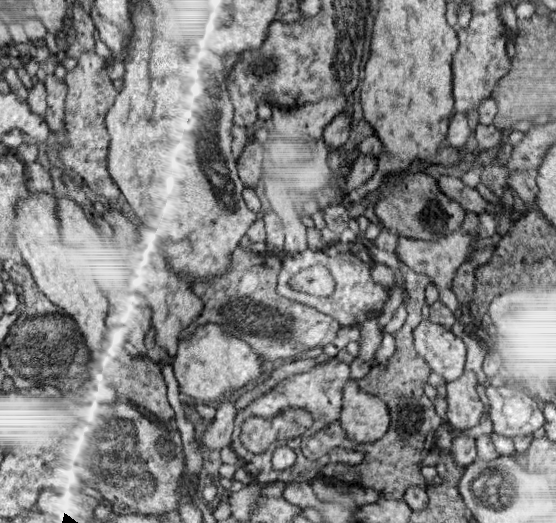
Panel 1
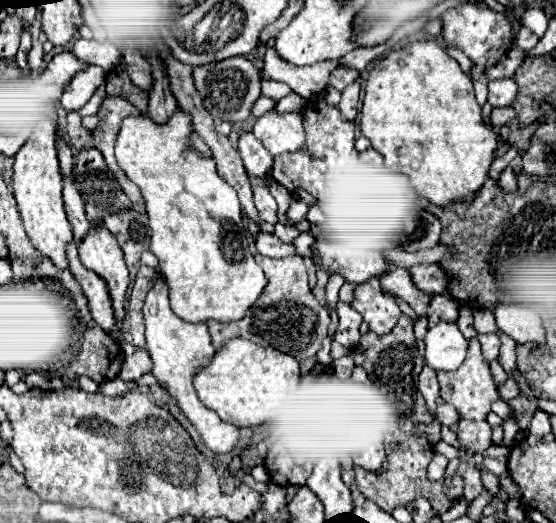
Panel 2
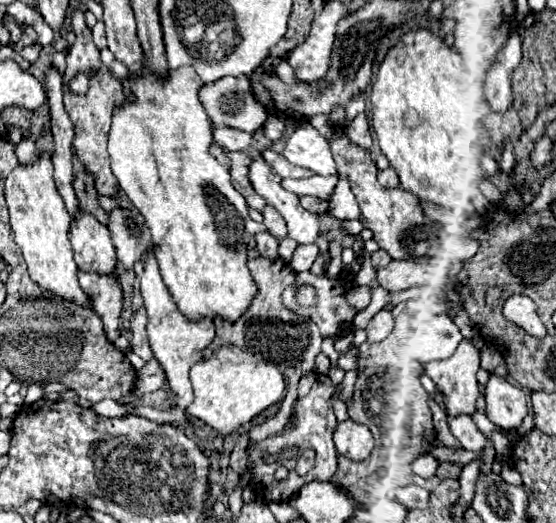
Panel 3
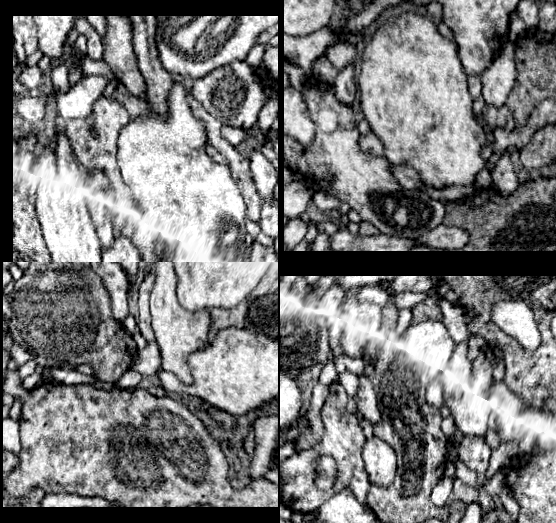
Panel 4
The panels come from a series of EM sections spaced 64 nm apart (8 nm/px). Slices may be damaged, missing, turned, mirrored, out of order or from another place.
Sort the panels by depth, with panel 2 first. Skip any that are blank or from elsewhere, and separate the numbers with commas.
2, 4, 3, 1

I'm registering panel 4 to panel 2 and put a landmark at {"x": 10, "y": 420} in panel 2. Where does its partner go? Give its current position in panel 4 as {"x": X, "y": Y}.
{"x": 18, "y": 409}

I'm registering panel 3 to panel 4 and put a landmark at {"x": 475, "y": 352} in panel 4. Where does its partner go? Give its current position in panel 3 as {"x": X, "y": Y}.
{"x": 484, "y": 340}

